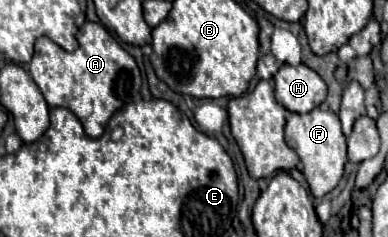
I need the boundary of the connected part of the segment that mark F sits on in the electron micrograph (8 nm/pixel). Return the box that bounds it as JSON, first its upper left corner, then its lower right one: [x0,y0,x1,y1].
[286,107,348,197]

